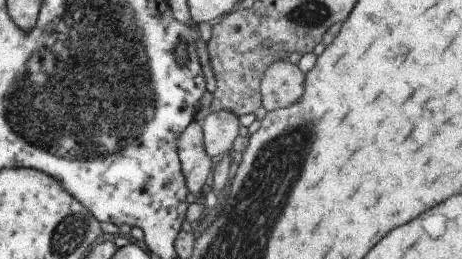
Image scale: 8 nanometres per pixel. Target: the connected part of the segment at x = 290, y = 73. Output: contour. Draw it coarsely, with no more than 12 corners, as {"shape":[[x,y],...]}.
{"shape":[[287,59],[262,74],[260,93],[269,112],[293,104],[304,74]]}

